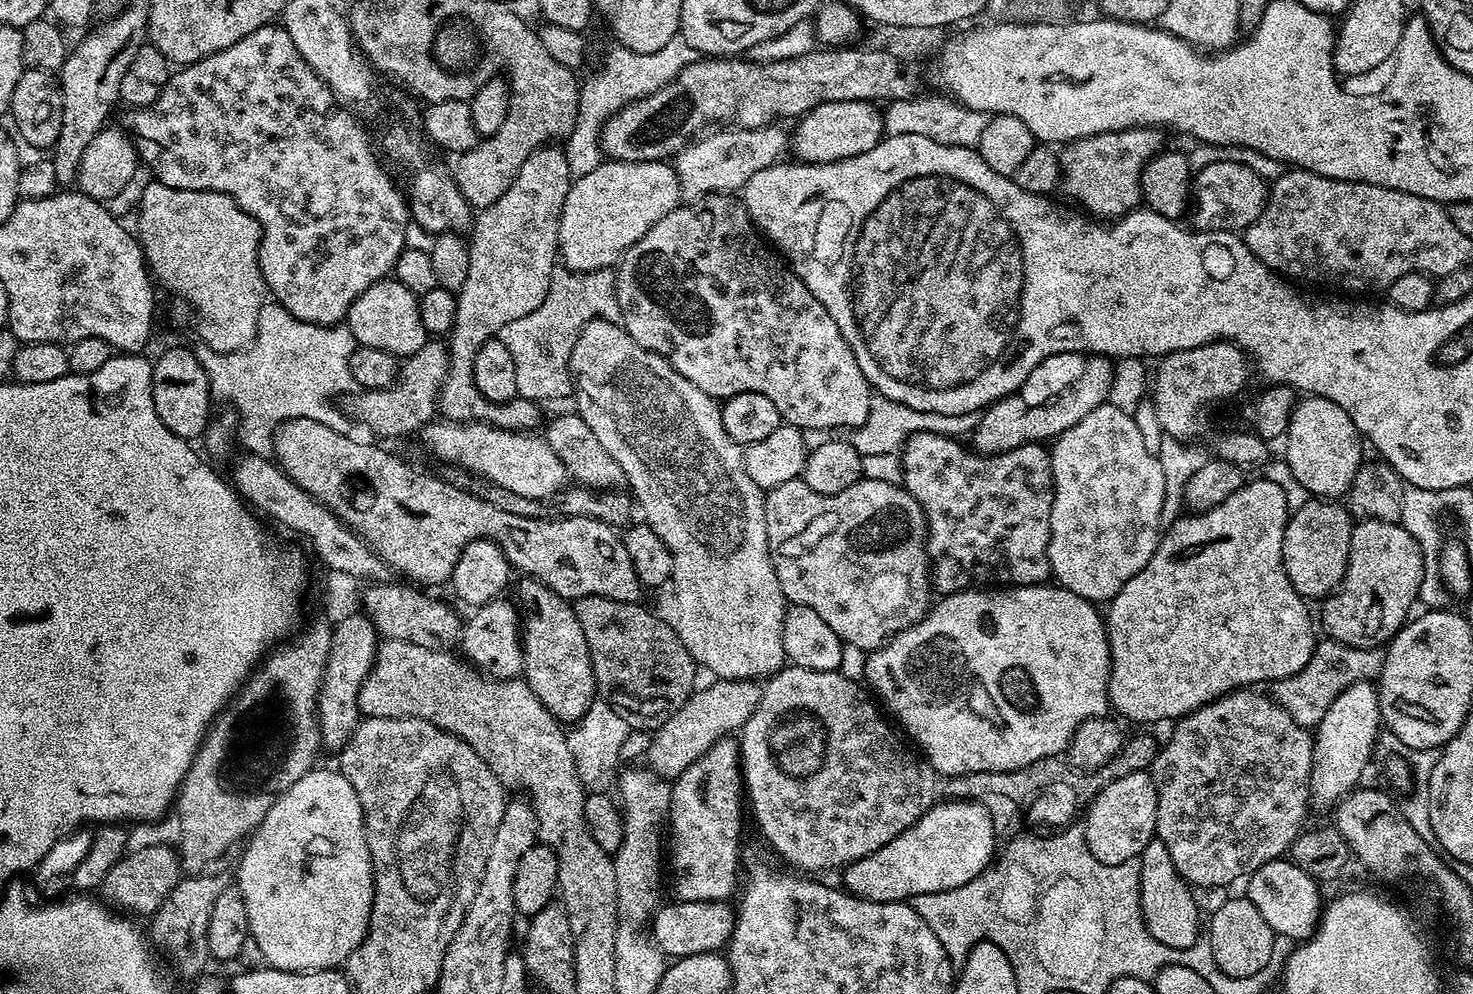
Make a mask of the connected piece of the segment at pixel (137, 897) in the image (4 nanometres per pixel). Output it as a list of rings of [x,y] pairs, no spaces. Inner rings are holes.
[[[166,844],[146,846],[146,850],[134,850],[123,855],[109,870],[102,885],[103,899],[125,913],[137,912],[148,918],[158,911],[181,877],[180,858],[175,847]]]

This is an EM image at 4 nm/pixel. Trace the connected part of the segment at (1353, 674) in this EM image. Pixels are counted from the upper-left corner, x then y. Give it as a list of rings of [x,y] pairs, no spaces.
[[[1331,638],[1321,639],[1310,654],[1310,662],[1306,662],[1306,666],[1298,670],[1298,674],[1275,681],[1271,685],[1270,695],[1276,703],[1284,707],[1290,718],[1294,718],[1294,722],[1298,722],[1303,728],[1315,729],[1322,714],[1326,714],[1326,710],[1334,702],[1334,698],[1342,694],[1342,690],[1346,690],[1359,680],[1372,682],[1379,677],[1384,665],[1384,654],[1383,647],[1355,648],[1340,644]]]

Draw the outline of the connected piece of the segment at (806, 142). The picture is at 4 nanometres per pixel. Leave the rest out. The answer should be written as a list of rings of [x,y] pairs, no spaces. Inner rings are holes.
[[[827,100],[825,104],[817,104],[799,121],[800,133],[797,134],[796,140],[804,151],[805,161],[808,164],[827,166],[838,160],[848,160],[862,152],[869,152],[882,139],[882,116],[879,111],[876,113],[876,108],[875,103],[867,100]]]

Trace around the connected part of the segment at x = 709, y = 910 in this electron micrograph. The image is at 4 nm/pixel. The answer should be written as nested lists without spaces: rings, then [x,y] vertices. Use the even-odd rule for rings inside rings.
[[[676,900],[671,903],[657,907],[650,921],[650,939],[665,957],[679,958],[703,952],[720,952],[731,940],[736,925],[736,913],[731,903],[723,900]]]

